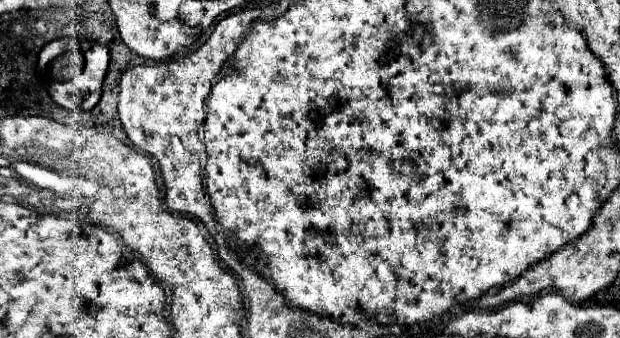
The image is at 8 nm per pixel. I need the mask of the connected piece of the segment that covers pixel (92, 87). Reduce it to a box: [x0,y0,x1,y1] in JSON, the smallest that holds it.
[50,41,110,109]

